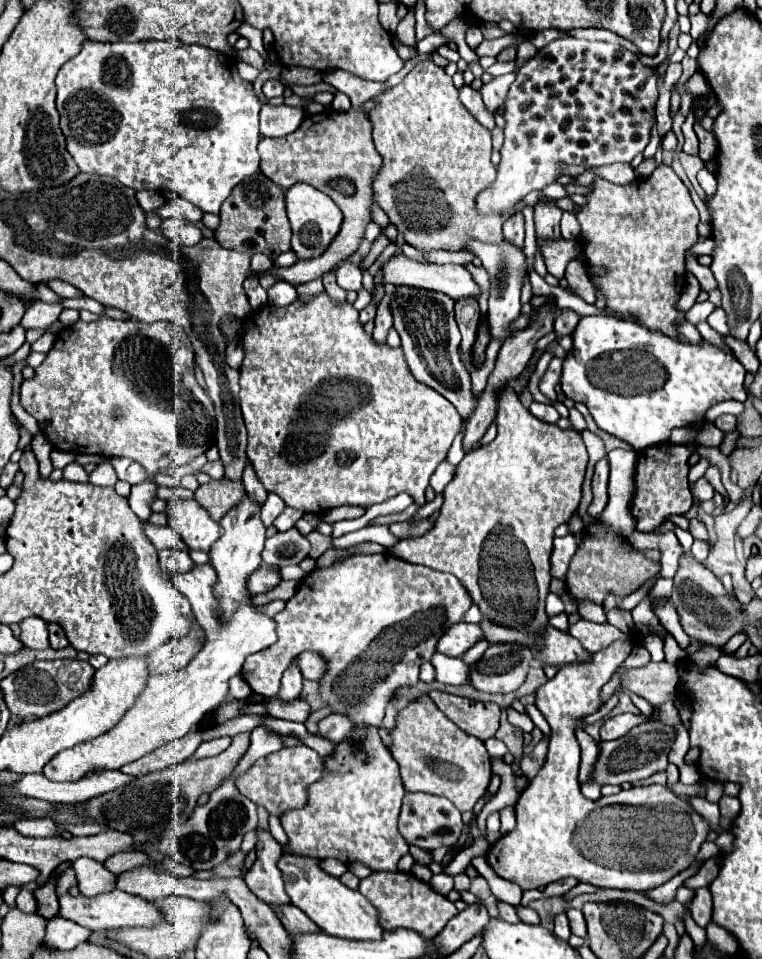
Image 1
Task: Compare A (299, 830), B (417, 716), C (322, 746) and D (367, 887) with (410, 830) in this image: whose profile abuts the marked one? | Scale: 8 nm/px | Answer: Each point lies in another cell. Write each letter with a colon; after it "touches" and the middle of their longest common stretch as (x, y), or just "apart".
A: touches (397, 822)
B: touches (437, 795)
C: apart
D: apart

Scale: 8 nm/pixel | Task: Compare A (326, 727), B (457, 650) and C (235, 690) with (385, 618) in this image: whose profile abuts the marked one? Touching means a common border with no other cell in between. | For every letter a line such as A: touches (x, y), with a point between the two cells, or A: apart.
A: touches (344, 714)
B: touches (445, 631)
C: touches (246, 682)

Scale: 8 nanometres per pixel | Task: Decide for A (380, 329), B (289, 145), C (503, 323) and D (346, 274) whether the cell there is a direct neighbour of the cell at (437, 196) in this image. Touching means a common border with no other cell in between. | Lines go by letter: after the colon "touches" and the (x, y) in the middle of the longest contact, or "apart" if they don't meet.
A: apart
B: touches (380, 156)
C: touches (483, 242)
D: apart

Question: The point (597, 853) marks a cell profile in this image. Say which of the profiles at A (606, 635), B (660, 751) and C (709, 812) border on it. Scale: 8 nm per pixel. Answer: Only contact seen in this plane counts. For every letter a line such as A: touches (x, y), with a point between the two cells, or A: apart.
A: touches (613, 642)
B: touches (586, 797)
C: touches (700, 814)

